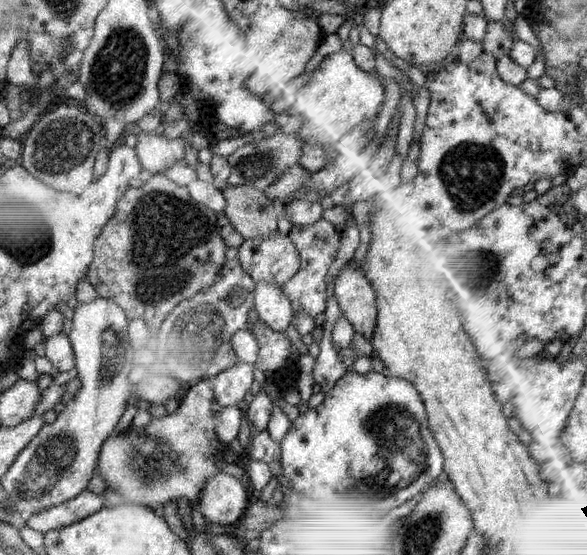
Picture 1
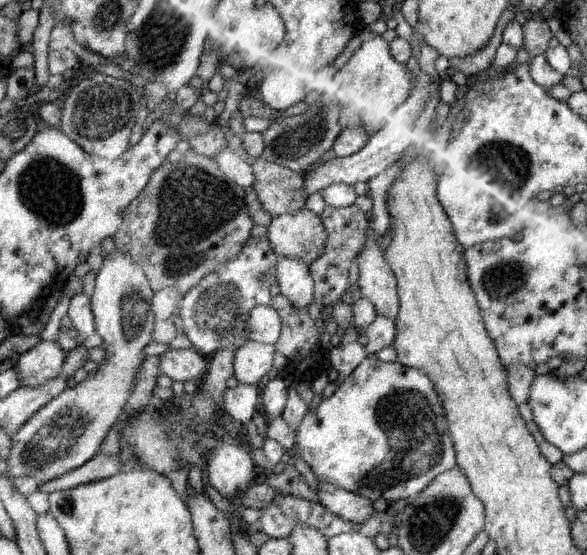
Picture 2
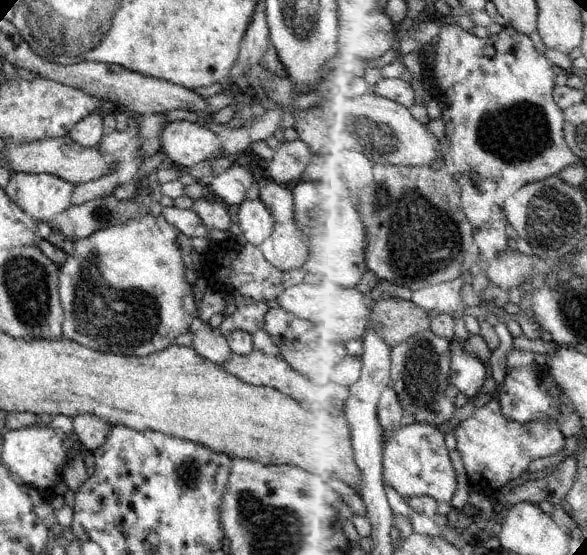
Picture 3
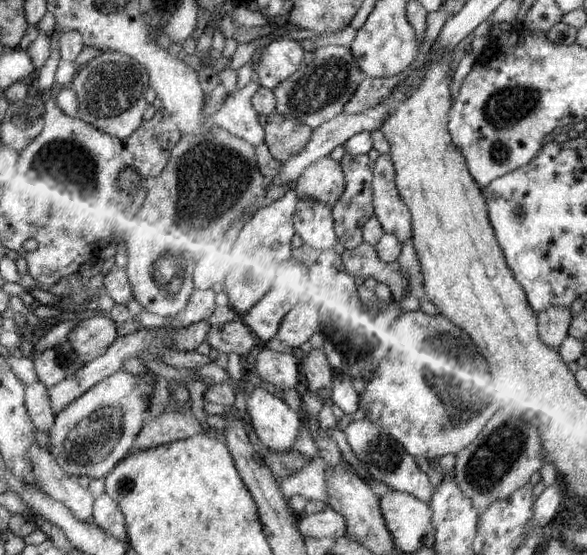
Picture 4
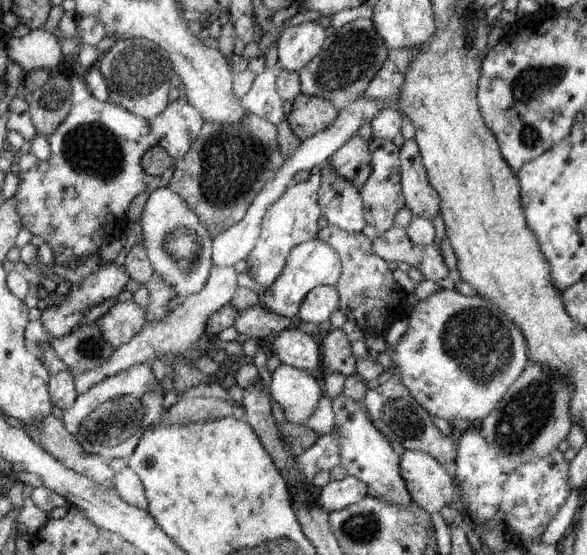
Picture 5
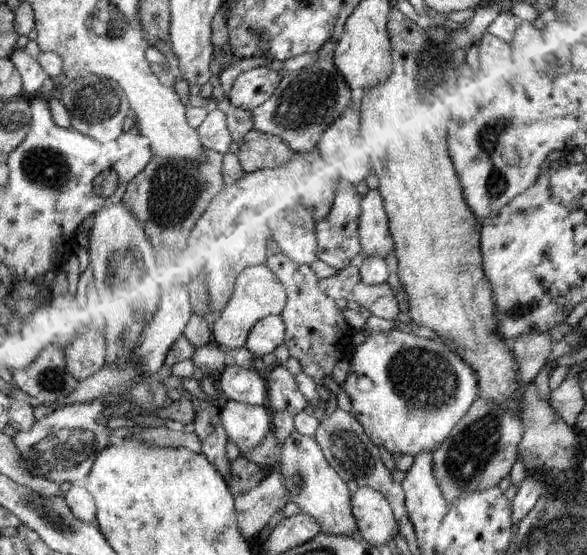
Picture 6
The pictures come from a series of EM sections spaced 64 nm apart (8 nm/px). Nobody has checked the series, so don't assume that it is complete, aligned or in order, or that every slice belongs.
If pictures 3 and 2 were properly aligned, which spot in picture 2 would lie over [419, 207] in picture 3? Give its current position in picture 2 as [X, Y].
[166, 226]

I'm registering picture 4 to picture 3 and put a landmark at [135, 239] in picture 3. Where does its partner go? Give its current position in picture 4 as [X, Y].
[388, 419]

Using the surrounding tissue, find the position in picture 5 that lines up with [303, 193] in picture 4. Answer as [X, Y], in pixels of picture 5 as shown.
[329, 177]

